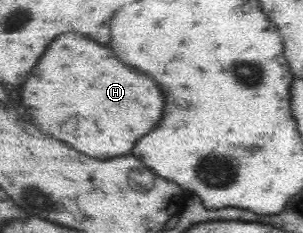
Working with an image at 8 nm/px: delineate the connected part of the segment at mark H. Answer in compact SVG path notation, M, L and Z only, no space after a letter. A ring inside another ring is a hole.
M63 33L47 47L37 67L31 71L31 75L21 87L21 101L27 107L31 115L31 123L35 127L39 127L43 133L53 135L55 139L69 143L73 149L97 159L129 155L137 139L149 133L153 125L161 121L157 117L163 109L161 93L149 77L133 73L127 65L115 59L109 47L101 47L99 43L89 41L77 33ZM67 117L75 121L75 127L69 121L69 133L63 131L63 123L67 121Z

